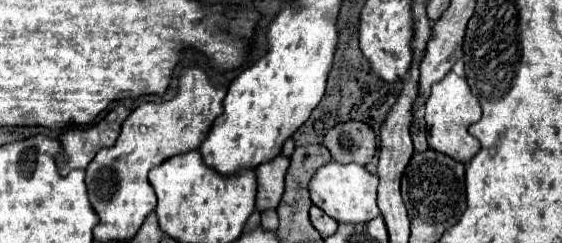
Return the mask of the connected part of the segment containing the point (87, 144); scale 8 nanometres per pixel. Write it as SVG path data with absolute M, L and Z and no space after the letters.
M124 106L112 108L96 126L72 128L64 132L58 140L62 152L56 156L60 174L68 174L74 168L84 170L100 148L108 148L116 142L122 122L128 118L130 110Z

